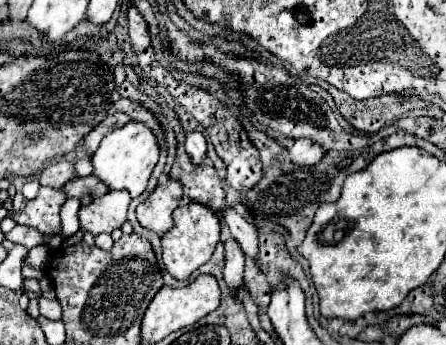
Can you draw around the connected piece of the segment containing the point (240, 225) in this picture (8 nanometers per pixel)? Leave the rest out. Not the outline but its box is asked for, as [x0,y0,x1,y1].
[222,210,260,264]

